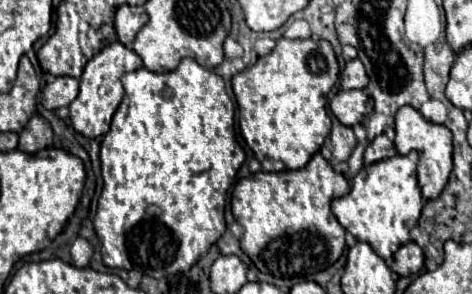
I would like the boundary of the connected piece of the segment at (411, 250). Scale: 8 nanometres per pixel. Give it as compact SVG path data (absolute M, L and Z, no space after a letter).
M409 241L407 245L403 245L403 247L395 253L391 269L393 269L397 275L401 275L401 277L411 277L411 275L415 275L415 273L421 271L423 263L425 263L425 257L423 257L421 247L419 247L415 241Z

